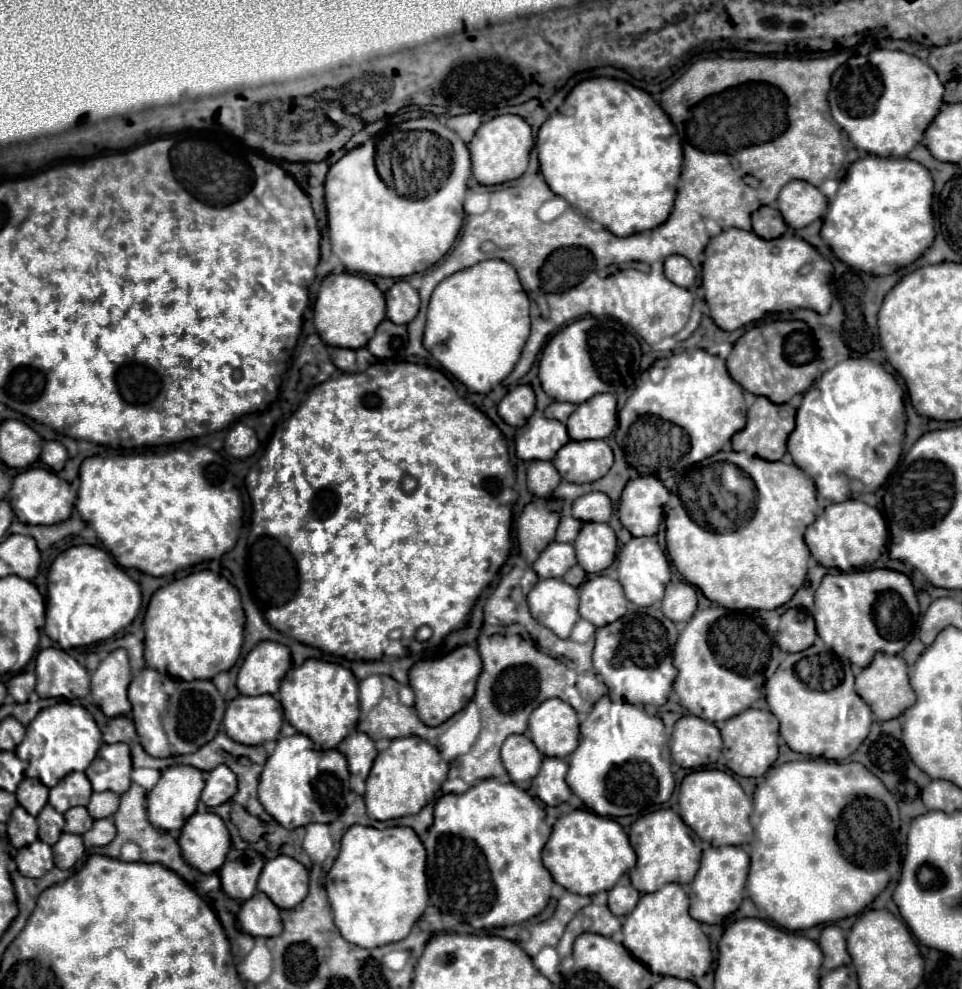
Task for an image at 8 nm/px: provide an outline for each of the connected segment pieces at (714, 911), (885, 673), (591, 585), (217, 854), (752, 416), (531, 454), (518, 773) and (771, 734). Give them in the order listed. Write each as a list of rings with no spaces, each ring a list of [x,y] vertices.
[[[719,846],[719,848],[707,848],[703,850],[701,868],[695,874],[695,880],[687,886],[687,894],[691,900],[689,914],[697,922],[705,924],[721,924],[729,914],[733,914],[741,900],[743,900],[743,888],[749,872],[749,856],[739,846]]]
[[[877,654],[871,662],[871,666],[863,668],[861,674],[855,678],[855,692],[869,704],[871,712],[877,716],[877,720],[891,720],[901,716],[909,706],[915,704],[915,692],[909,684],[907,676],[907,664],[901,656],[889,656],[889,654]]]
[[[595,576],[579,586],[579,614],[595,626],[607,626],[627,612],[623,586],[609,576]]]
[[[213,812],[193,814],[181,830],[179,846],[183,858],[203,874],[217,872],[231,848],[223,820]]]
[[[757,396],[753,406],[747,412],[747,426],[731,438],[731,444],[733,444],[733,450],[737,452],[743,450],[763,460],[769,460],[769,462],[781,460],[783,454],[787,452],[785,448],[787,436],[791,434],[793,428],[795,428],[795,408],[791,408],[789,404],[773,404],[771,400]]]
[[[533,414],[523,428],[519,428],[515,448],[521,460],[553,460],[557,450],[569,442],[563,422]]]
[[[521,734],[521,736],[509,736],[503,742],[501,760],[511,780],[519,784],[531,780],[539,772],[543,754],[539,754],[535,744],[525,734]]]
[[[749,708],[735,718],[729,718],[721,726],[723,754],[727,758],[727,768],[737,776],[763,776],[769,766],[777,760],[779,750],[779,722],[769,710]]]

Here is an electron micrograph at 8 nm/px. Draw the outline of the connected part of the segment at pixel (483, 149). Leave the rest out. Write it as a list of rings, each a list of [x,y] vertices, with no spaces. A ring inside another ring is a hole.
[[[505,114],[481,124],[481,128],[475,132],[475,138],[469,144],[475,180],[479,184],[503,184],[509,180],[517,180],[527,170],[529,152],[533,144],[535,142],[531,126],[521,116]]]

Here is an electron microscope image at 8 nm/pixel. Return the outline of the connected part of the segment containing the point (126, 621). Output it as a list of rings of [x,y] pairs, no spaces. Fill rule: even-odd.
[[[73,546],[59,554],[49,570],[45,634],[63,650],[89,646],[129,626],[141,608],[141,588],[113,558],[95,546]]]

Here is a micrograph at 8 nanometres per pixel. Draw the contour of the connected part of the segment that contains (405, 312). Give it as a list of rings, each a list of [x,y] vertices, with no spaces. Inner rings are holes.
[[[405,280],[395,282],[391,290],[385,294],[385,298],[387,298],[387,318],[395,324],[409,324],[419,312],[419,294]]]

